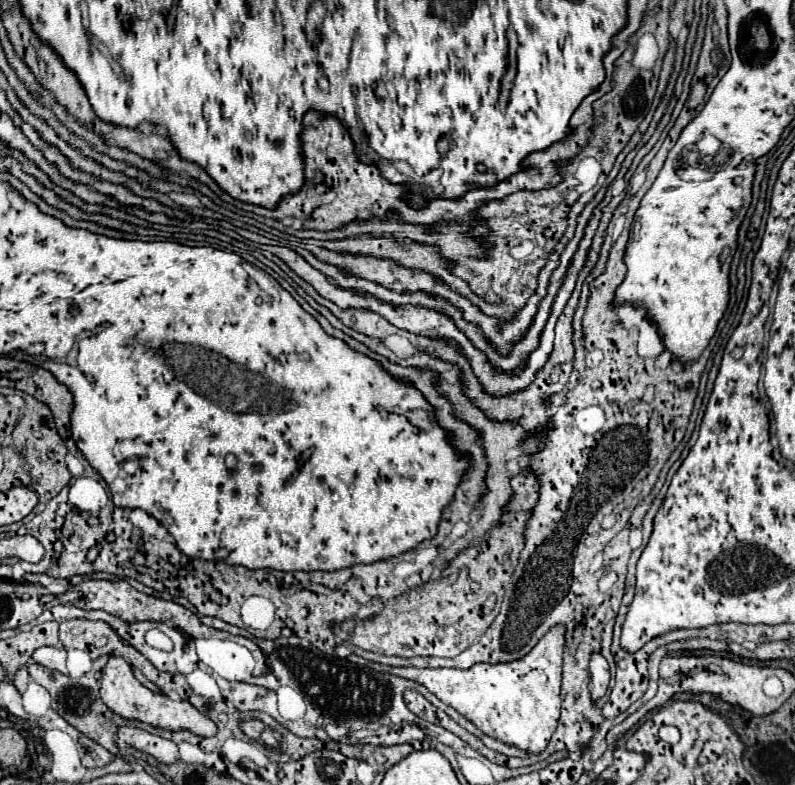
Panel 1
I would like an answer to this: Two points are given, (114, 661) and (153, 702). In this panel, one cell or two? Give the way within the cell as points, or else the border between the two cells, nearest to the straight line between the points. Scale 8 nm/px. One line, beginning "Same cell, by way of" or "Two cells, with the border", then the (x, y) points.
Same cell, by way of (126, 685)

